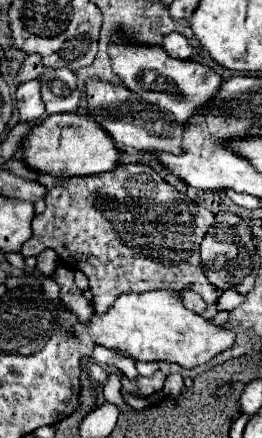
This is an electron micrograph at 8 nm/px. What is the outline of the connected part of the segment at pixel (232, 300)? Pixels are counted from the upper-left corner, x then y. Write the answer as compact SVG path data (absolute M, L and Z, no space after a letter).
M225 290L219 298L219 310L233 310L245 300L245 294L239 294L237 290Z

